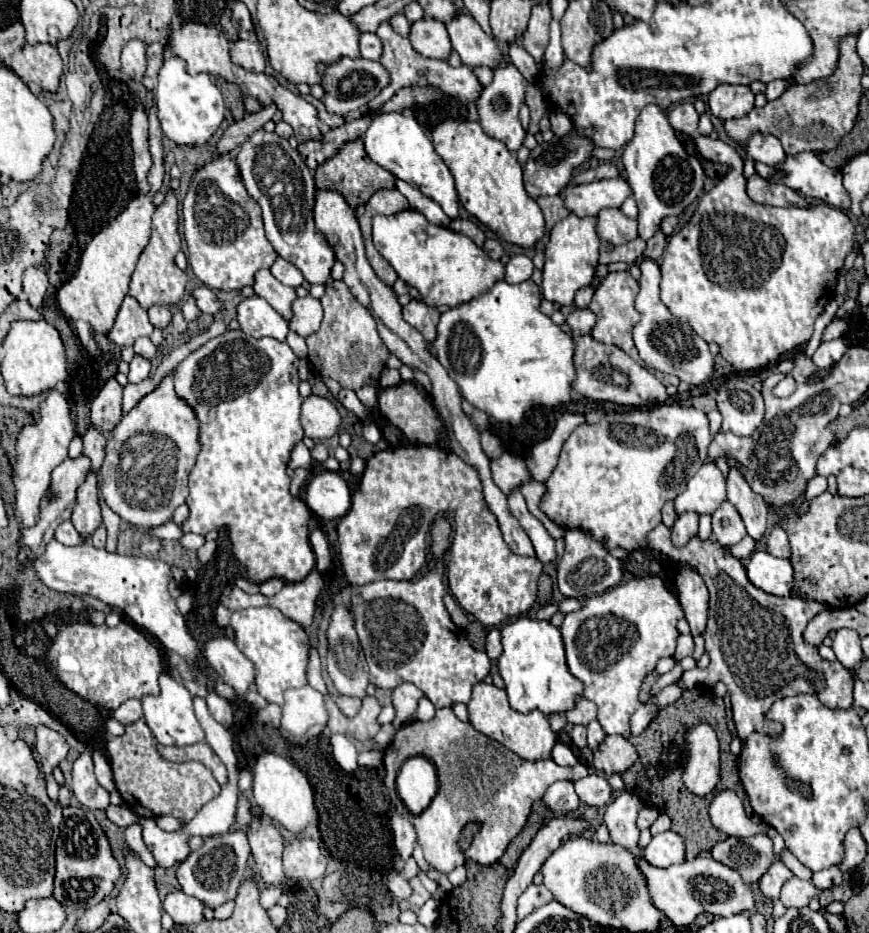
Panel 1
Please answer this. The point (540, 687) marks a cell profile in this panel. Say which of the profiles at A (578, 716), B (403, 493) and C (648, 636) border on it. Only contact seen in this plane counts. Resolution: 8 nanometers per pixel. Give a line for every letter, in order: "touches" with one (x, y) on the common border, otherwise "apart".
A: touches (574, 707)
B: touches (517, 618)
C: touches (567, 663)

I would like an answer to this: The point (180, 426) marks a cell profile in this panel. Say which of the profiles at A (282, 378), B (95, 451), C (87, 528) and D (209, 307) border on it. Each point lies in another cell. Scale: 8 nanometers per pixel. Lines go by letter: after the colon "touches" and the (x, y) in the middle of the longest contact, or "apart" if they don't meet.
A: touches (197, 432)
B: touches (104, 453)
C: touches (99, 483)
D: apart

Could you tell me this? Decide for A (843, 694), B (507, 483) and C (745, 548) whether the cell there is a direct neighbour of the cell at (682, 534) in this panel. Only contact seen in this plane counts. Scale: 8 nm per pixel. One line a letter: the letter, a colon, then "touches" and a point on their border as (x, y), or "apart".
A: touches (682, 545)
B: apart
C: apart

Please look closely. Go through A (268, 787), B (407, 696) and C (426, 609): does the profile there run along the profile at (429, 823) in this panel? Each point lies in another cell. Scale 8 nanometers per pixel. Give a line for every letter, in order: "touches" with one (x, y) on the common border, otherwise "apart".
A: apart
B: touches (405, 724)
C: touches (445, 707)

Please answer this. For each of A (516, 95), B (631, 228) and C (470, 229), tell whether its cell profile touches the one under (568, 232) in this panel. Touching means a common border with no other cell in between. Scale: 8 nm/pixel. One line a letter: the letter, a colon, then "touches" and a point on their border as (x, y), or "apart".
A: apart
B: touches (596, 230)
C: apart

